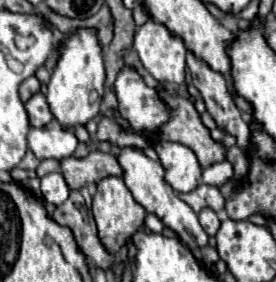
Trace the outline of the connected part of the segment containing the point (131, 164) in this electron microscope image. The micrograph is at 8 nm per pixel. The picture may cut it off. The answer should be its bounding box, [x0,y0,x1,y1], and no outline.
[116,146,208,250]

